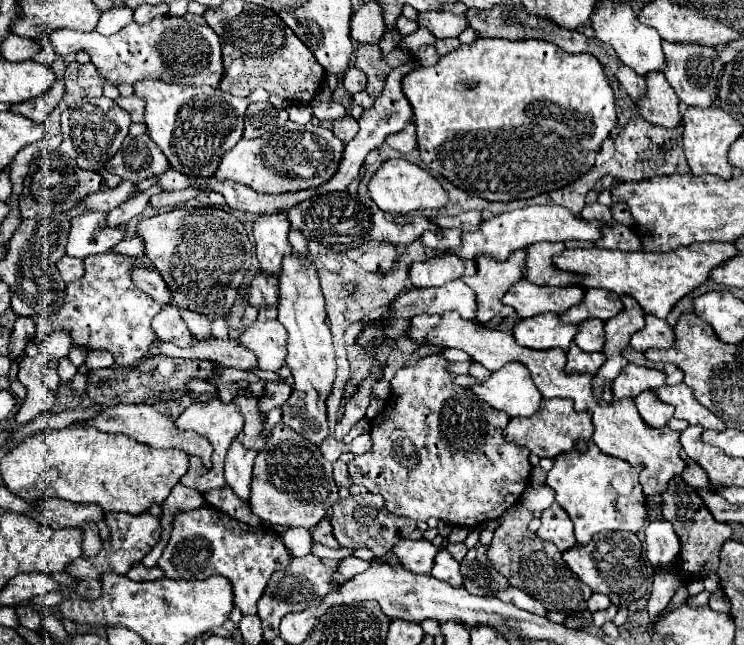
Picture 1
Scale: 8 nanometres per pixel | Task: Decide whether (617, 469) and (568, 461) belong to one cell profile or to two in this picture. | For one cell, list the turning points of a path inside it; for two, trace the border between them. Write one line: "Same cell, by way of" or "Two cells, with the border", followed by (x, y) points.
Same cell, by way of (593, 467)

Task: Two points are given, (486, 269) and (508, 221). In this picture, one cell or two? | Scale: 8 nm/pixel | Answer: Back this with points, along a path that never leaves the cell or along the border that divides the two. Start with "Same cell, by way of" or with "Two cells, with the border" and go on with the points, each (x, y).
Two cells, with the border (476, 260), (481, 256), (488, 256), (490, 259), (493, 260), (505, 261), (513, 252), (525, 249)

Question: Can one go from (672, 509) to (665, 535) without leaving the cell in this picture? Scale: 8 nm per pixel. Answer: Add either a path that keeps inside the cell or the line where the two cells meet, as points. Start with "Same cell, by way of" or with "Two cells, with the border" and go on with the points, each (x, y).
Two cells, with the border (661, 518), (665, 519), (667, 522), (670, 522), (673, 525), (673, 528), (675, 529), (677, 536), (679, 537), (681, 549), (677, 560)

